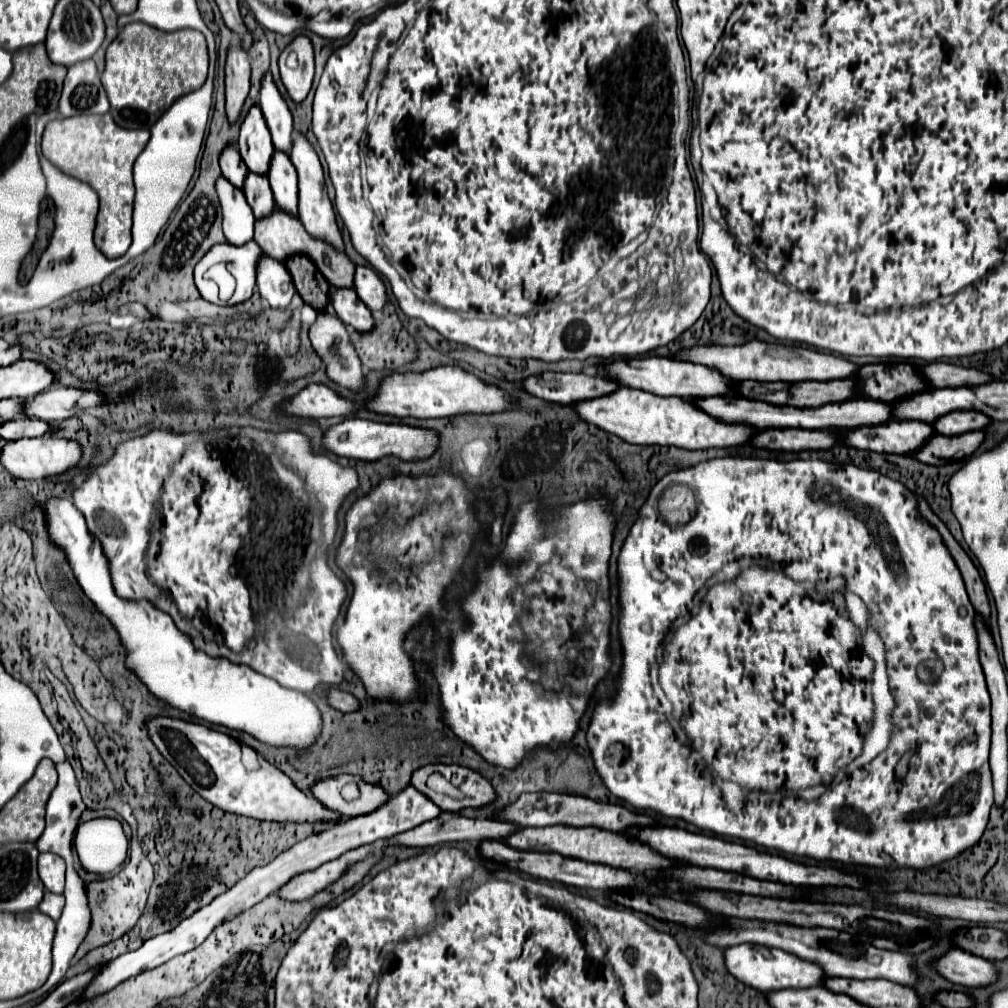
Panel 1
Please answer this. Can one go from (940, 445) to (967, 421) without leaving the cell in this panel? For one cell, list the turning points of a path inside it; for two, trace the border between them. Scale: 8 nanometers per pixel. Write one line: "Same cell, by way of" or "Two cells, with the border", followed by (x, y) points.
Two cells, with the border (935, 433), (940, 433), (944, 436), (957, 436), (958, 434), (964, 434), (964, 432), (973, 432), (976, 430), (983, 431)

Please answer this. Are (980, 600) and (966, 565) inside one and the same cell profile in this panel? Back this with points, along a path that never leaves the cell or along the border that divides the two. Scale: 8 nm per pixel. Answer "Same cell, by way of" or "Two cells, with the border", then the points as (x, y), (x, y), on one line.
Same cell, by way of (972, 594)

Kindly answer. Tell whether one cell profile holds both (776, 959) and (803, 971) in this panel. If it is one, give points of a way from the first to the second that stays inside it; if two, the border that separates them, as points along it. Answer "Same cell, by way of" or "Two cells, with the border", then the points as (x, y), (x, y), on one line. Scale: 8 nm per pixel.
Same cell, by way of (789, 969)

